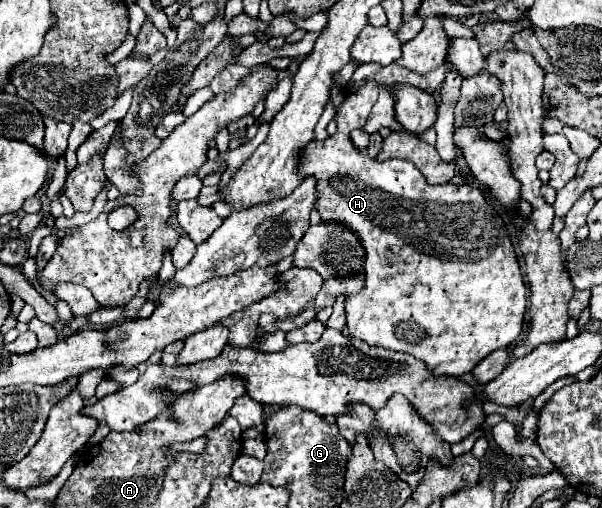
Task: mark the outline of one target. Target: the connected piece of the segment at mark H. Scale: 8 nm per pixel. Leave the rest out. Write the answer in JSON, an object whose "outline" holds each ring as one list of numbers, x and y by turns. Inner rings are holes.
{"outline":[[367,80,365,86,359,88,355,94,347,94,343,104,337,108,337,124,339,124,337,132,333,136,329,136,327,140,313,140,305,148,301,148,301,156,297,160,297,164,299,164,297,172,299,172,301,180,313,178,315,184,317,184,317,200,313,204,313,208,319,212,321,222,343,224,347,230,357,234,357,238,361,240,361,246,365,248,365,284,363,284,361,292,357,292,353,296,347,296,347,300,345,300,347,328,351,330,351,336,367,342,369,346,381,346,381,348,387,348,387,350,393,350,393,352,413,354,417,360,425,362,425,366,435,376,443,376,443,374,461,376,461,374,471,372,491,352,511,346,517,340,517,336,521,334,521,330,523,330,523,316,525,316,525,308,527,308,527,288,523,284,523,276,521,276,521,270,519,270,517,254,513,252,513,244,509,240,505,222,495,212,495,208,485,200,485,196,483,196,483,192,479,188,469,186,469,184,463,184,463,186,453,186,453,184,431,186,423,178,423,174,415,168,415,164,411,164,407,160,385,160,385,162,379,162,375,158,363,156,355,148,355,144,351,142,351,130,364,126,365,120,369,118,369,112,373,108,373,104,377,102,377,94,379,94,379,86,373,80]]}

